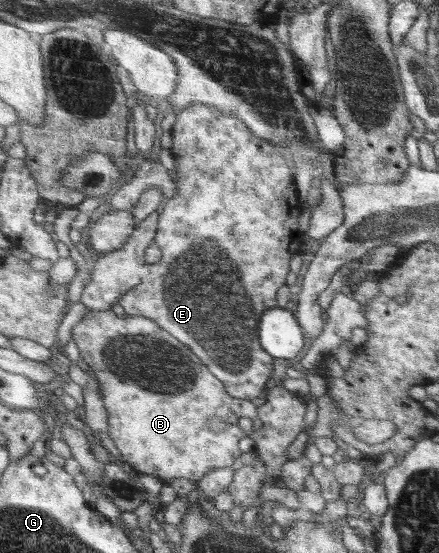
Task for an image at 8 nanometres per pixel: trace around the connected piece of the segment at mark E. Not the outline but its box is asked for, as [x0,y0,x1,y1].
[118,104,303,399]

